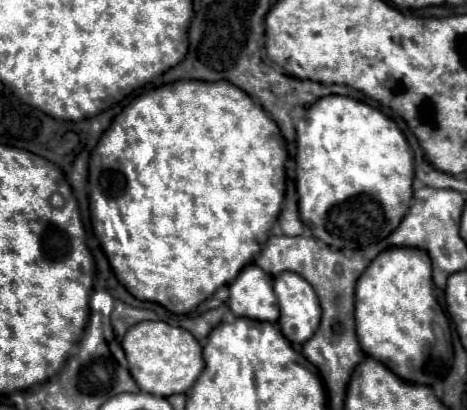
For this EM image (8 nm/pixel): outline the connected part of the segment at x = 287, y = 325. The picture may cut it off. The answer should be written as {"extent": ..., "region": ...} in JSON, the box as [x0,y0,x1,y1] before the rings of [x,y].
{"extent":[274,272,320,344],"region":[[[282,272],[274,280],[274,294],[280,306],[280,330],[292,344],[304,344],[320,324],[320,302],[310,286],[296,272]]]}

